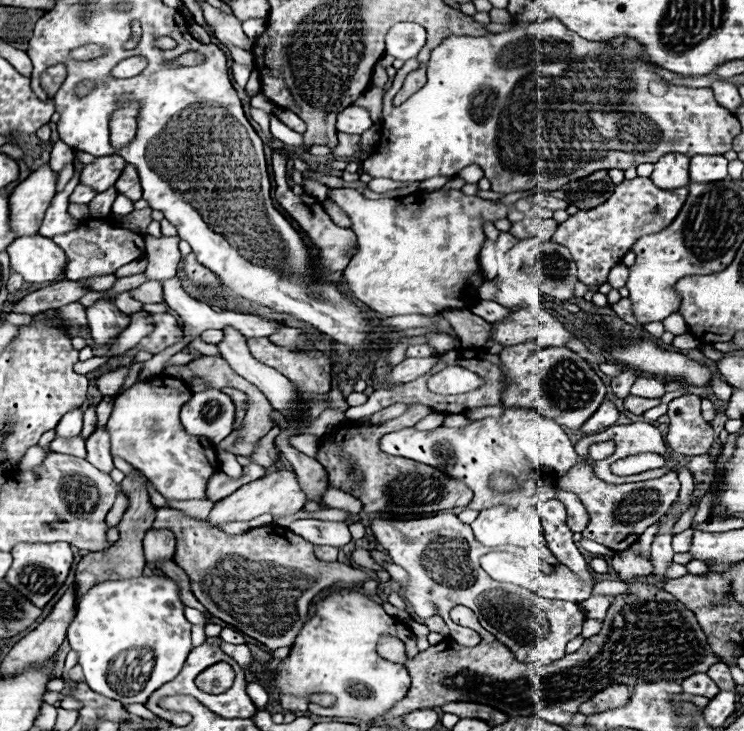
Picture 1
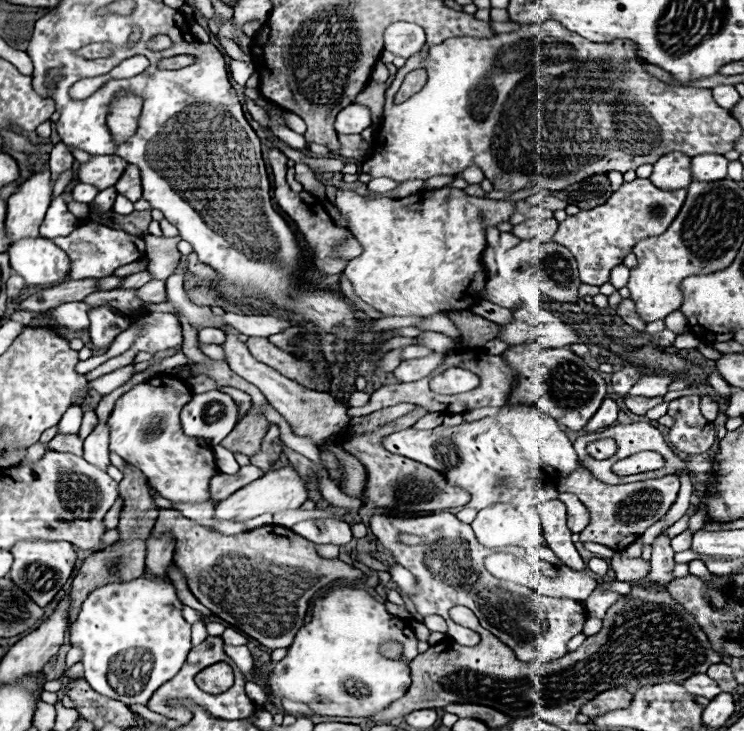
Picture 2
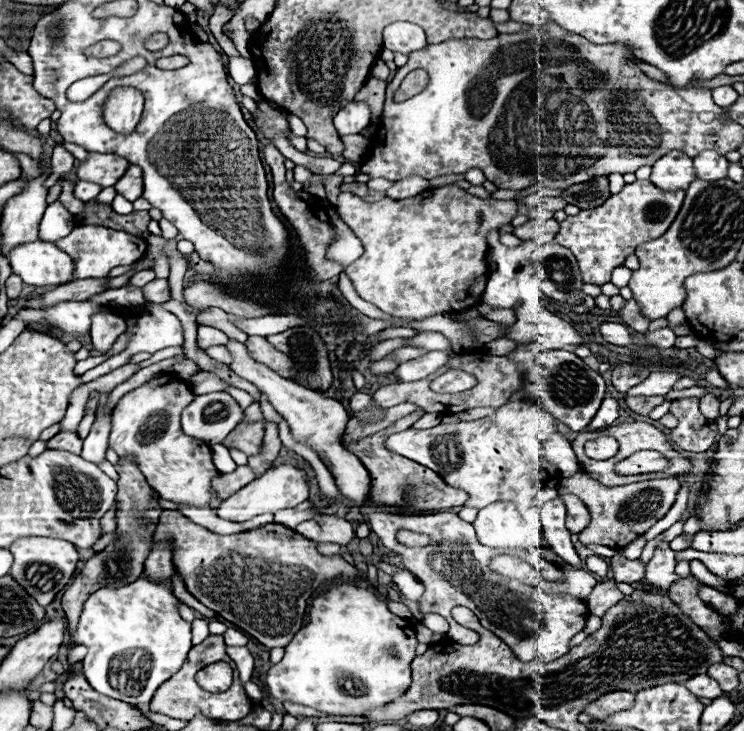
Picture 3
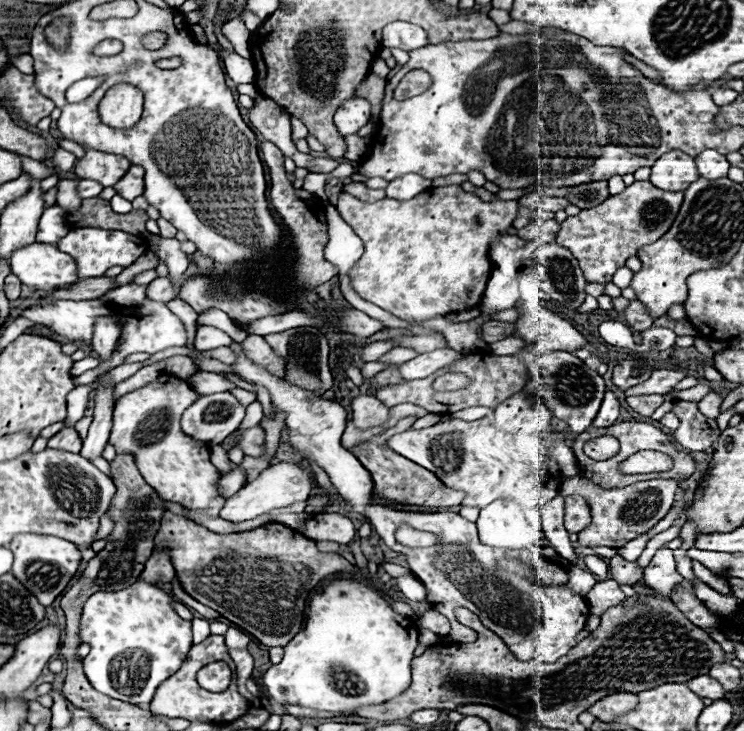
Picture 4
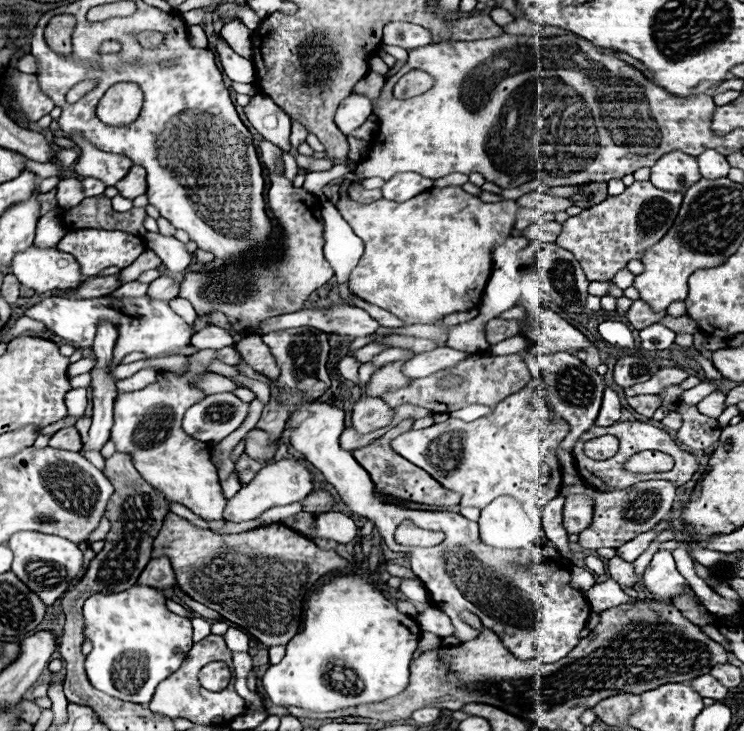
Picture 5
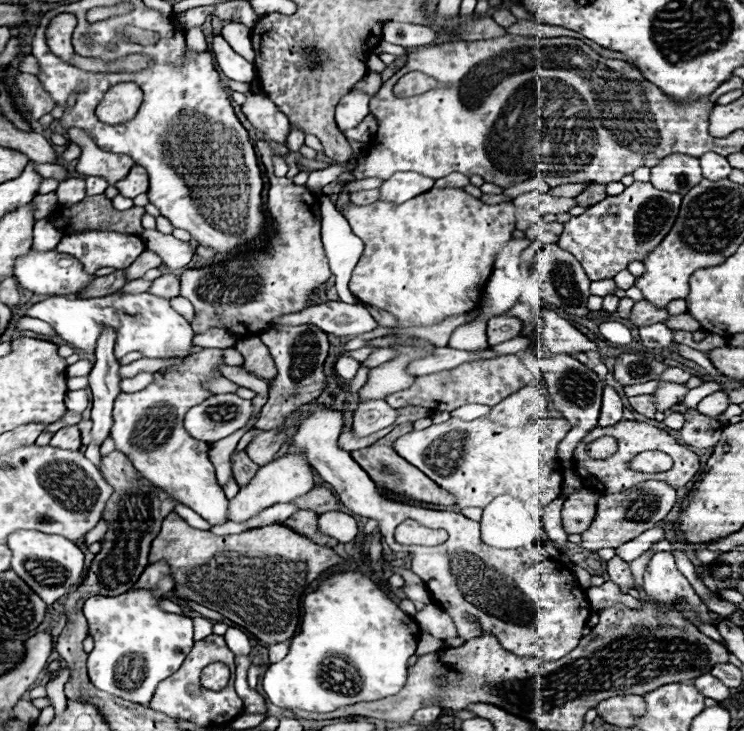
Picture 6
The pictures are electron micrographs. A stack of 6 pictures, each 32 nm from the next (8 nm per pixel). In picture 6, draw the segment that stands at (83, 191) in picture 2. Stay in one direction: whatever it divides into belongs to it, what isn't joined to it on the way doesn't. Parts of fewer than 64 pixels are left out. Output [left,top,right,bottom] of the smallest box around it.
[86,176,108,196]

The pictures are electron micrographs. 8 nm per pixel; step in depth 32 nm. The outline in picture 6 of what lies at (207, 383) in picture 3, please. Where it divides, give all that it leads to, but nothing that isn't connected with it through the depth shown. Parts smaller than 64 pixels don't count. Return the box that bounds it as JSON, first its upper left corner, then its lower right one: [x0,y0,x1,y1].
[204,376,238,394]

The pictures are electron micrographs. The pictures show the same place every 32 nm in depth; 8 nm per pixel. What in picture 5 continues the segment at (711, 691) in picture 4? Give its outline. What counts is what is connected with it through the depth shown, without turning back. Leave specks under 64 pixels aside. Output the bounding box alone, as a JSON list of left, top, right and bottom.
[690,674,728,700]

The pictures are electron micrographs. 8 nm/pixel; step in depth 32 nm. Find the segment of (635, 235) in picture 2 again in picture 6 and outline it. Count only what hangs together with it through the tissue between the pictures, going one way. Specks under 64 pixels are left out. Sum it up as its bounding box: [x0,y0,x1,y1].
[558,182,680,280]

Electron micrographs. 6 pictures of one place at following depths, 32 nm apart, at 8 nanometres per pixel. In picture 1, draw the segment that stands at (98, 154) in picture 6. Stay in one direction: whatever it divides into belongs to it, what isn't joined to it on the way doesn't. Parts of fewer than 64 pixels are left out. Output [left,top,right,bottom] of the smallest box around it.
[80,156,124,192]

